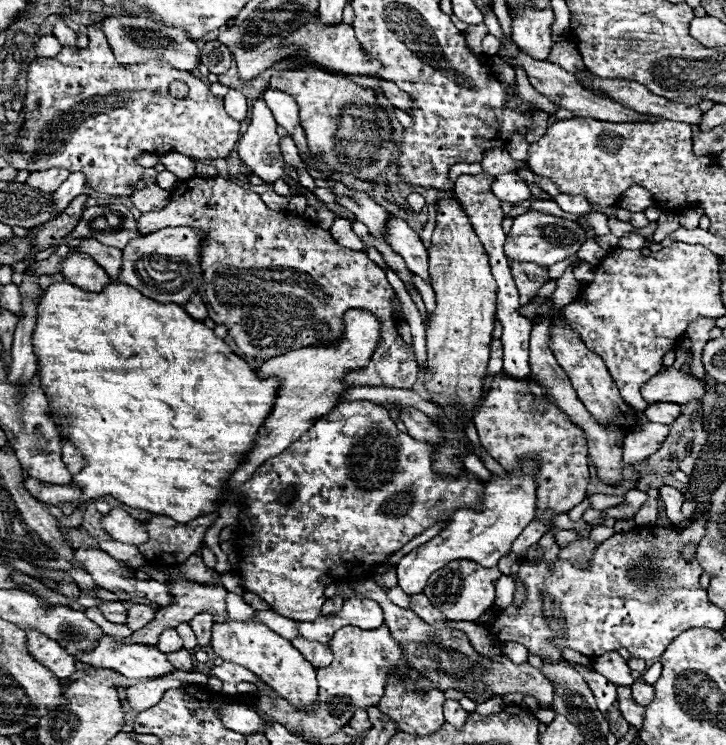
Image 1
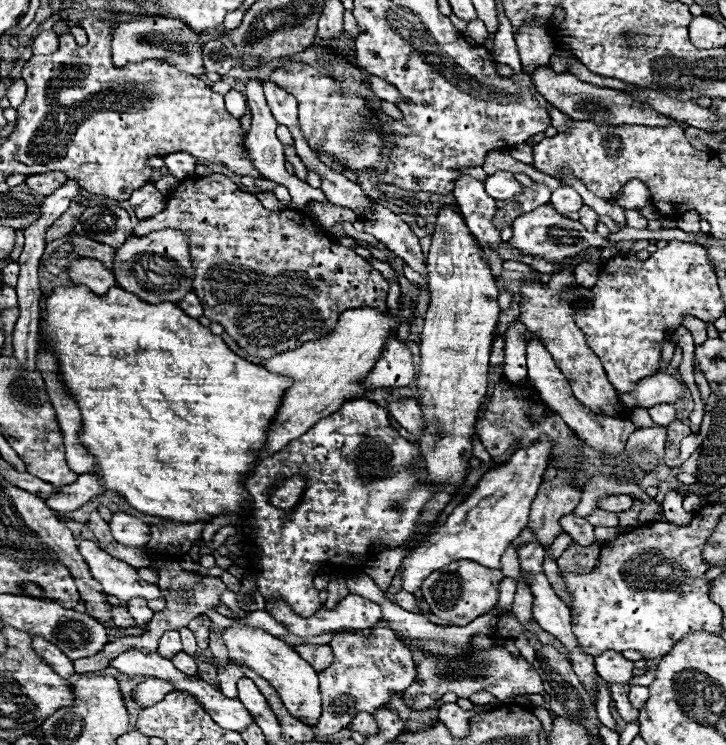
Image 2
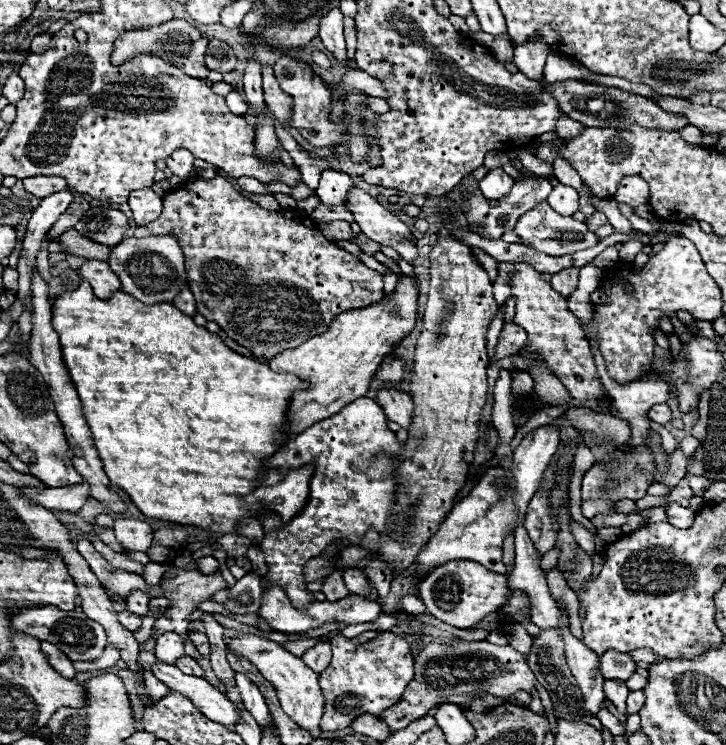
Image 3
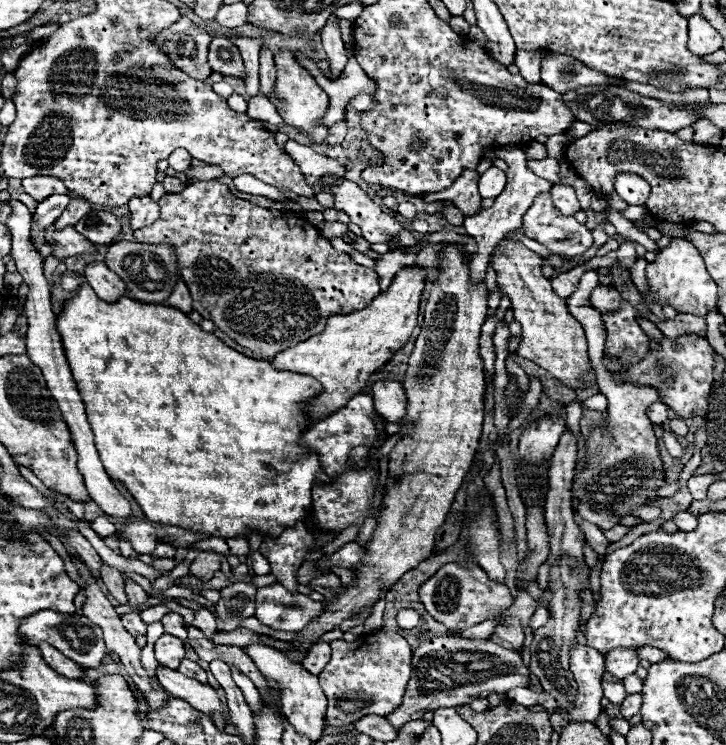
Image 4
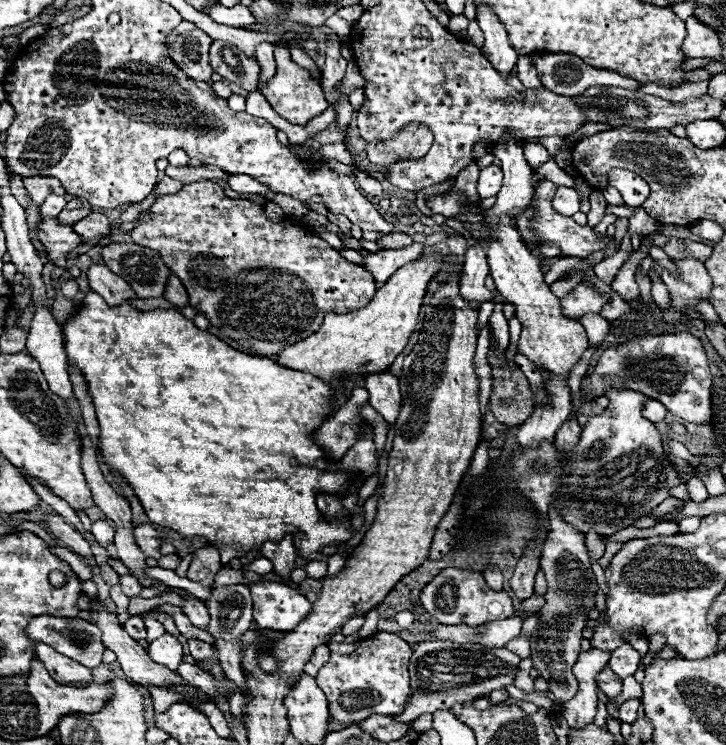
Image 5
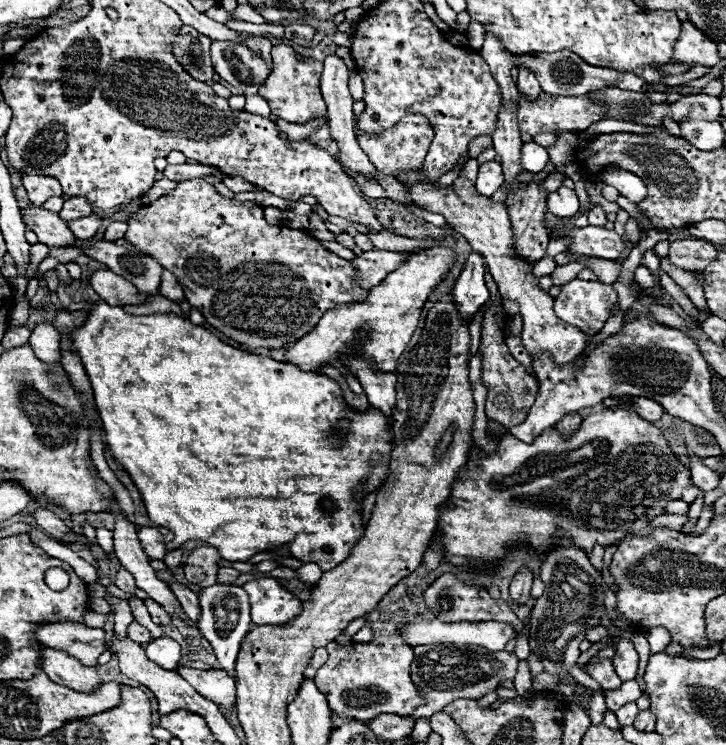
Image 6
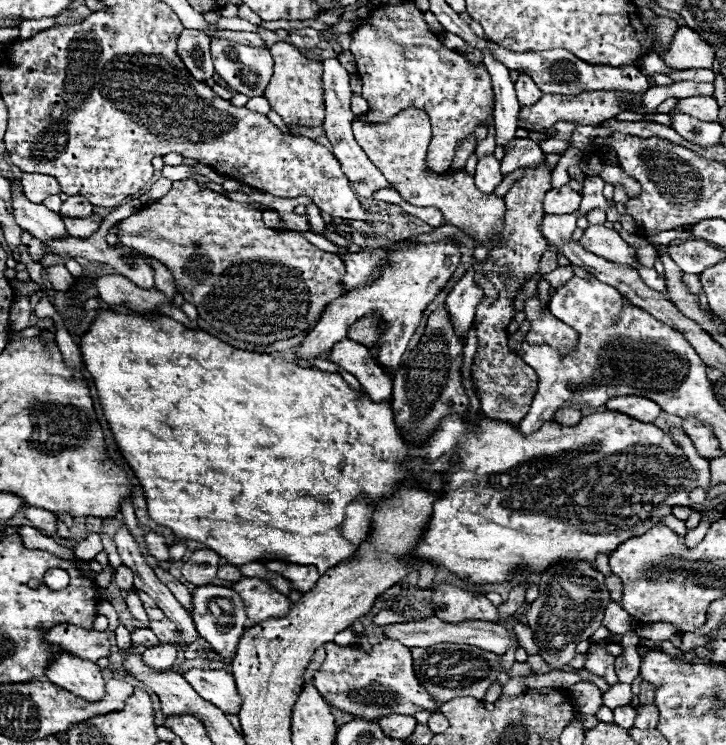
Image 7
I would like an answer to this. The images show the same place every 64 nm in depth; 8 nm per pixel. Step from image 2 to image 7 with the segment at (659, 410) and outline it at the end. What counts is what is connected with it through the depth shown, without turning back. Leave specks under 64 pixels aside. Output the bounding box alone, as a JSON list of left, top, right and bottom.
[605,396,662,422]

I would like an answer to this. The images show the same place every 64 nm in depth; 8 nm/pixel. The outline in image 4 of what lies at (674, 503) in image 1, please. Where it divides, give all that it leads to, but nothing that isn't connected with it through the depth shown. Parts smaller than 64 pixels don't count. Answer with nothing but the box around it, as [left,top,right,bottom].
[672,512,698,532]

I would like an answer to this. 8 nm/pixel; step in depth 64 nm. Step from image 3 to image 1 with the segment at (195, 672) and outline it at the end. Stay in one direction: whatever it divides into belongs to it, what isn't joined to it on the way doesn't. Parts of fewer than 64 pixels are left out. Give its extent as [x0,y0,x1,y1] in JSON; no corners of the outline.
[168,650,194,672]

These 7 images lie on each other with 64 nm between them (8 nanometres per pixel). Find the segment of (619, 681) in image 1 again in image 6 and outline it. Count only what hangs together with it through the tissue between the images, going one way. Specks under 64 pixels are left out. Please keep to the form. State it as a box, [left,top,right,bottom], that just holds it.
[612,638,638,682]

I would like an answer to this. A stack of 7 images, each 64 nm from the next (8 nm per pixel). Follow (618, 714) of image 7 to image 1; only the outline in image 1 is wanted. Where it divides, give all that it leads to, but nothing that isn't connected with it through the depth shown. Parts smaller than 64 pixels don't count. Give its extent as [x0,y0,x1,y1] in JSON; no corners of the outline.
[632,682,654,704]

